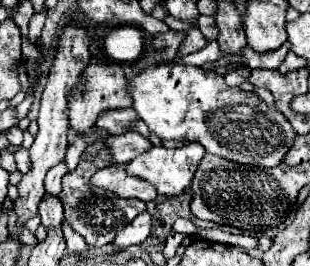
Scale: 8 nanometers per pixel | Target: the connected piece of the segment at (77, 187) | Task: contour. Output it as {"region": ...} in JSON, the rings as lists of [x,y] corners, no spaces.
{"region":[[[99,150],[97,156],[79,160],[79,166],[73,172],[65,174],[65,178],[63,178],[63,190],[59,194],[59,200],[65,208],[65,220],[71,224],[71,228],[75,232],[79,232],[85,238],[85,242],[89,246],[111,244],[115,234],[119,230],[123,230],[127,224],[131,224],[135,220],[135,216],[145,210],[145,202],[141,202],[141,200],[121,198],[121,196],[117,196],[109,190],[91,186],[91,176],[97,170],[103,170],[105,166],[109,166],[111,162],[113,162],[111,152],[109,150]]]}

